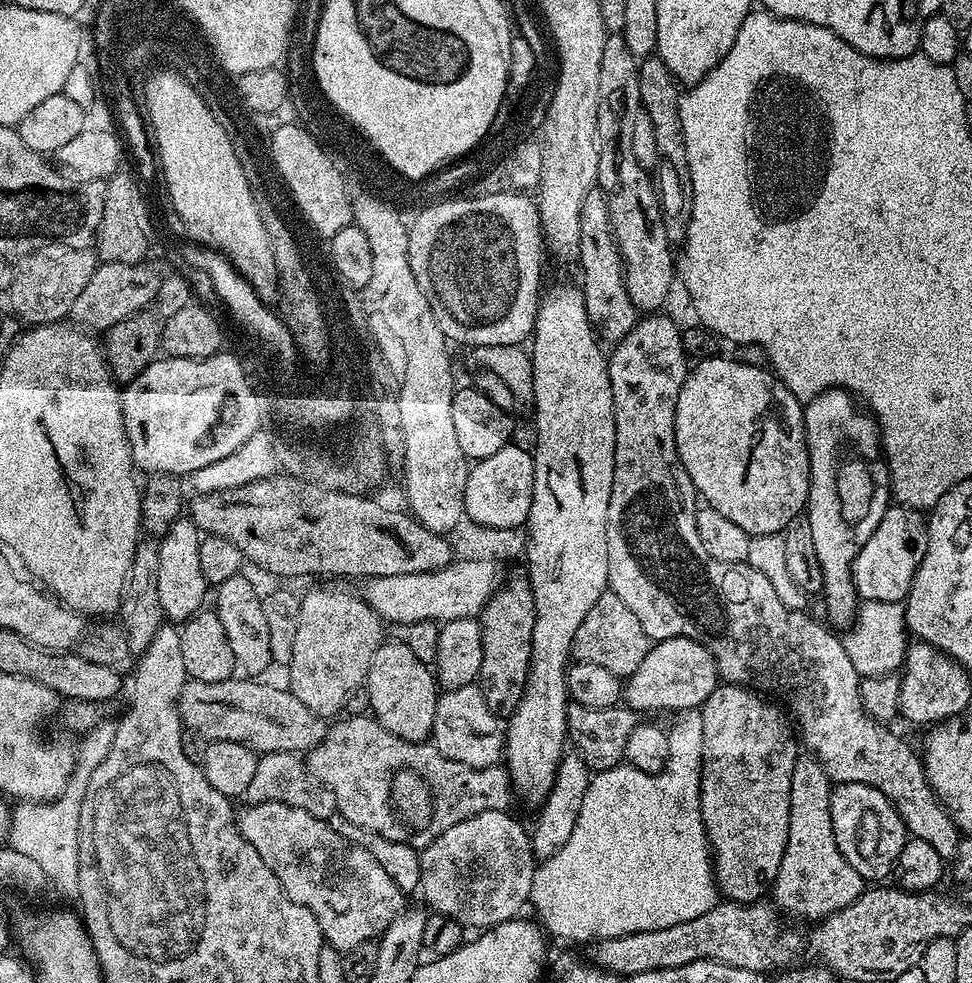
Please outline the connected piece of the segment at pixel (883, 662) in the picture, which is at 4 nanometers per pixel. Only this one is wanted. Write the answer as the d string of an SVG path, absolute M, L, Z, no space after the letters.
M863 601L857 607L847 630L842 636L843 646L850 656L850 662L862 678L889 675L903 665L906 650L910 645L910 633L902 602Z

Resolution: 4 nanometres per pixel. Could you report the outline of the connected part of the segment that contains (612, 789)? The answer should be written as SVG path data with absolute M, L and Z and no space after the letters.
M684 710L679 713L680 721L668 732L668 741L672 744L672 756L667 766L660 772L639 772L631 766L611 768L605 772L597 772L588 781L586 798L582 798L582 810L578 813L578 822L574 822L574 830L570 838L566 838L566 846L558 850L549 860L537 863L534 882L532 883L531 907L536 907L539 923L546 929L549 937L557 936L560 940L589 940L595 942L634 934L642 930L662 930L666 926L678 926L678 922L690 922L690 918L698 918L698 914L706 914L718 903L716 873L712 870L712 849L708 835L702 822L700 809L700 775L702 774L702 718L699 711Z

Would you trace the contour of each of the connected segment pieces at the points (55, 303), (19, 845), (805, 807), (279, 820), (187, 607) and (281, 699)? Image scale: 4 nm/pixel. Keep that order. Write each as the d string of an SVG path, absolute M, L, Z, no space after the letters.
M55 242L41 243L35 252L28 253L20 261L14 275L11 277L11 280L13 279L12 308L17 313L12 312L28 326L54 324L63 321L71 313L74 302L78 302L78 294L82 294L82 289L85 288L86 282L90 282L90 278L97 267L98 256L95 251L87 248L71 248L65 244Z
M101 718L90 731L83 733L84 740L75 749L76 765L72 771L72 779L66 782L62 794L57 800L47 802L20 802L11 809L7 843L19 854L34 858L42 866L48 884L64 896L75 897L81 891L78 886L80 877L80 815L82 814L82 798L86 798L86 786L90 782L93 768L110 754L110 746L114 746L114 734L117 721Z
M804 754L794 762L794 774L790 774L790 830L782 866L778 866L770 892L776 895L774 904L781 913L789 912L807 922L822 921L850 906L866 887L866 881L842 858L842 850L834 842L834 826L830 822L832 789L826 770L815 756Z
M277 800L248 804L245 809L238 816L242 838L246 838L246 842L250 842L254 850L258 850L262 862L270 866L285 894L294 902L306 905L310 914L318 918L318 926L327 947L336 948L343 954L358 946L358 942L376 940L406 906L405 893L400 891L394 878L390 878L390 874L382 870L380 863L366 849L342 838L342 834L338 834L328 825L327 819Z
M188 518L176 520L168 533L159 537L158 602L162 602L162 610L169 621L183 622L205 607L204 595L207 592L209 595L210 585L198 562L201 539L200 529Z
M233 678L222 682L189 679L180 691L180 723L190 730L198 730L198 734L202 734L202 738L209 742L238 742L253 748L258 754L306 754L315 744L324 741L324 735L329 730L325 717L314 714L314 710L298 702L298 698L294 698L287 687L275 688L272 684L260 682L256 678Z

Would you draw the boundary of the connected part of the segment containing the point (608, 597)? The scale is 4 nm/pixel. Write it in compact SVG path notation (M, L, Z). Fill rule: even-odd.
M611 590L602 594L598 602L590 610L586 610L586 618L582 618L582 626L578 626L578 634L574 634L572 654L576 660L594 662L610 674L627 678L642 666L642 658L646 658L650 641L646 630L642 630L642 622L634 615L634 610L626 607L626 602L618 598Z

